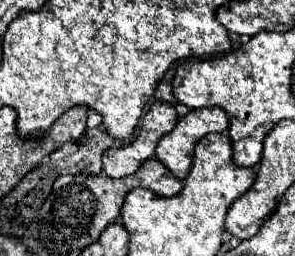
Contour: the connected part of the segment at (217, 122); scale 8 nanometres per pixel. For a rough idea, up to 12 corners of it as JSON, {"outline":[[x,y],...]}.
{"outline":[[221,108],[191,110],[165,134],[155,158],[185,180],[195,144],[223,132]]}

